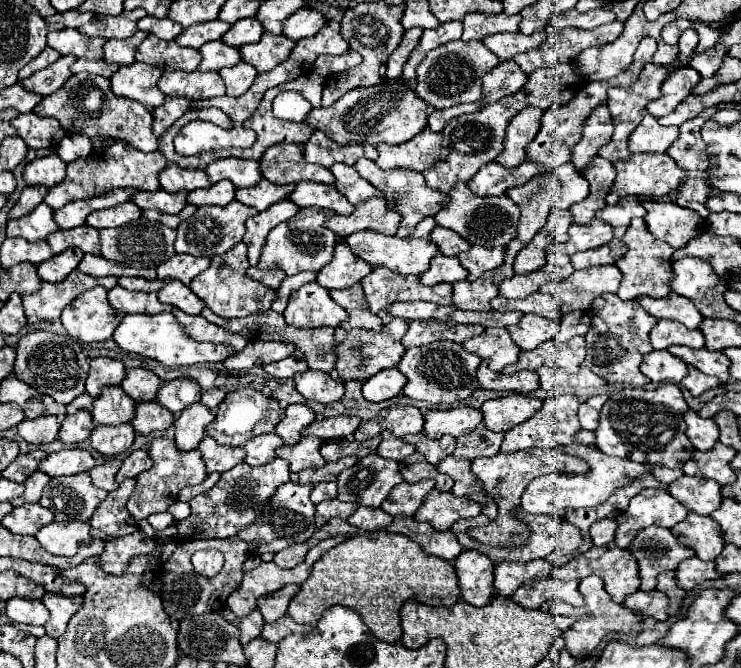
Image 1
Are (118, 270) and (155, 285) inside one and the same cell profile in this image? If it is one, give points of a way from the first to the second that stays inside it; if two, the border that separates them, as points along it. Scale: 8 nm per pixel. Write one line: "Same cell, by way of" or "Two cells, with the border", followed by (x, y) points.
Two cells, with the border (118, 279), (123, 277), (140, 277), (148, 280), (155, 280), (157, 277)

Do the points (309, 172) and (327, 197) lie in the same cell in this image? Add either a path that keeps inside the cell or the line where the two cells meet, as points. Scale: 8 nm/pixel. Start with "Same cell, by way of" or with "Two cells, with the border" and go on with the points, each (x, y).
Two cells, with the border (295, 185), (303, 181), (311, 183), (320, 183), (323, 185), (334, 185)

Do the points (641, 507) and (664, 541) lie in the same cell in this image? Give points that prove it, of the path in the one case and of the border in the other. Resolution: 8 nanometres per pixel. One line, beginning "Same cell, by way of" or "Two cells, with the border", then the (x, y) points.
Two cells, with the border (628, 549), (630, 542), (632, 542), (632, 540), (636, 537), (636, 534), (641, 529), (653, 525), (671, 529)

